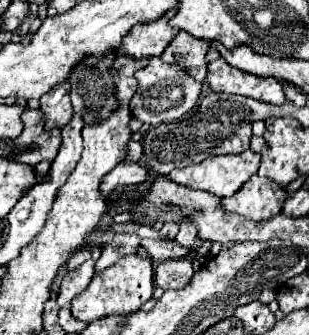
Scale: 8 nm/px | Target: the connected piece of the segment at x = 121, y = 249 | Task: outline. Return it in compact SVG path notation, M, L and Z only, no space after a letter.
M115 234L113 242L109 242L109 246L103 246L101 258L95 262L95 272L103 272L105 268L113 266L123 256L135 254L139 250L139 240L141 238L131 234Z

